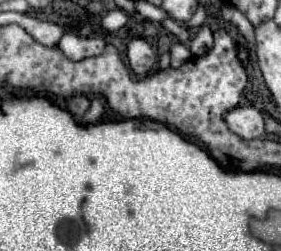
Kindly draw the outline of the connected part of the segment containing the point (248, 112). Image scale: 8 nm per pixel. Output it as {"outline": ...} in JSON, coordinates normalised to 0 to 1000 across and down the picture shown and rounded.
{"outline":[[[851,422],[829,430],[808,462],[808,502],[851,534],[858,550],[936,550],[943,542],[943,494],[936,494],[936,462],[915,430],[900,422]]]}

